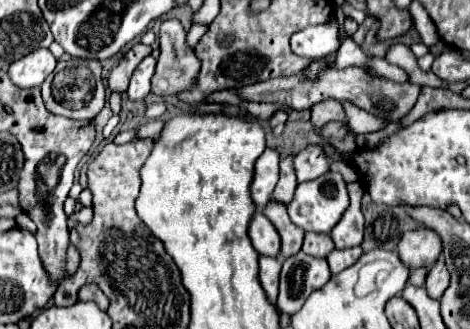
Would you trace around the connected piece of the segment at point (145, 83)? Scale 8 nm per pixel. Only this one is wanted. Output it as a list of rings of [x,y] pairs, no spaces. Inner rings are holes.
[[[145,56],[139,66],[135,68],[133,76],[131,76],[131,84],[129,84],[129,98],[131,100],[141,100],[151,92],[151,78],[155,74],[155,58],[153,56]]]

